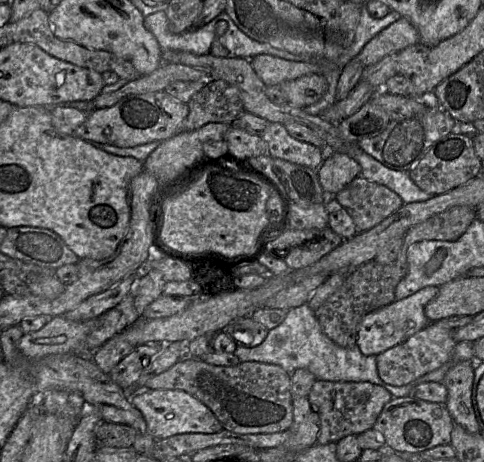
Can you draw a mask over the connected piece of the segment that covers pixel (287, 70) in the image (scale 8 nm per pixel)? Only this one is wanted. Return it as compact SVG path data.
M265 54L253 57L251 65L266 87L278 86L307 74L321 75L321 67L312 62L290 61Z

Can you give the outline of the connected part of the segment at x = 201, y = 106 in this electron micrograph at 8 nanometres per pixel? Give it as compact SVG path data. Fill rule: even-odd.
M213 80L194 94L188 105L188 115L182 123L182 131L193 131L208 123L233 123L243 112L238 90L223 80Z

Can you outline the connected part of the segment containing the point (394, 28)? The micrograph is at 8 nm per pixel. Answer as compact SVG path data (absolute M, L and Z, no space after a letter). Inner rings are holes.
M401 17L369 41L353 60L366 68L388 55L396 54L417 43L419 43L417 29L408 19Z

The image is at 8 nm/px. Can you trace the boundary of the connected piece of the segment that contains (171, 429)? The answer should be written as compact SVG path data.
M142 389L130 392L130 401L141 413L149 434L154 440L178 434L212 434L223 429L213 412L196 397L182 390Z

